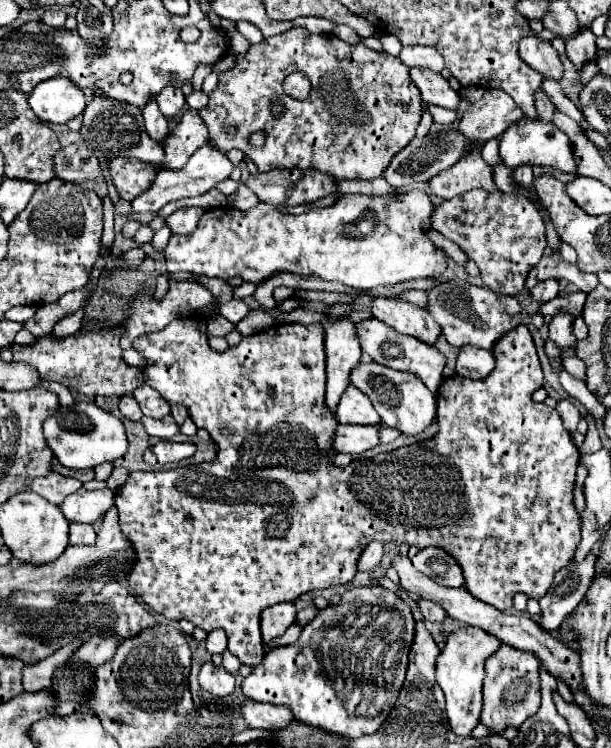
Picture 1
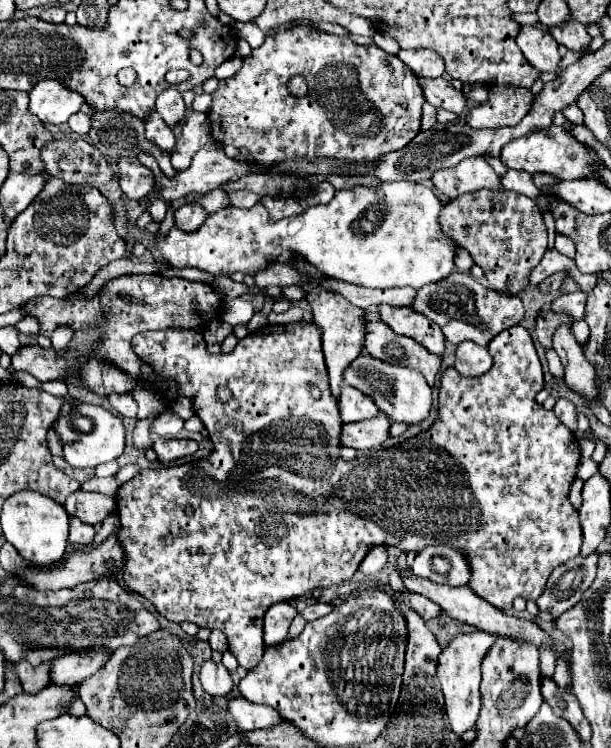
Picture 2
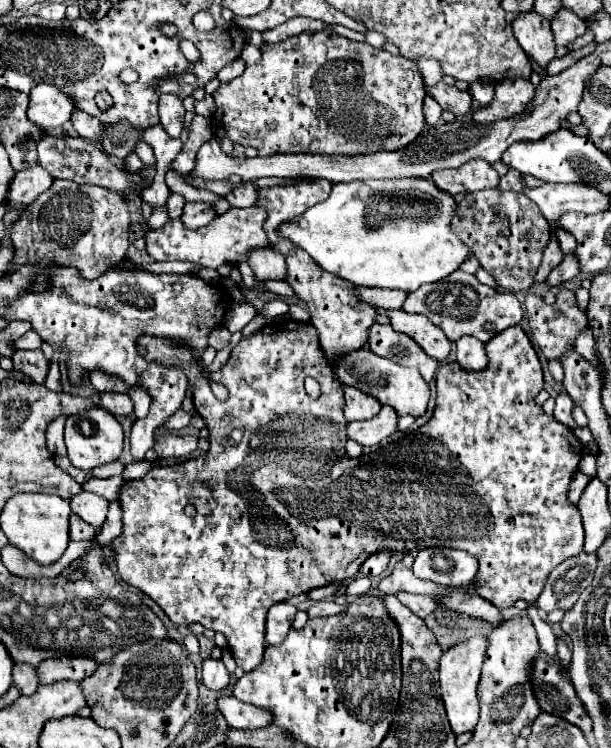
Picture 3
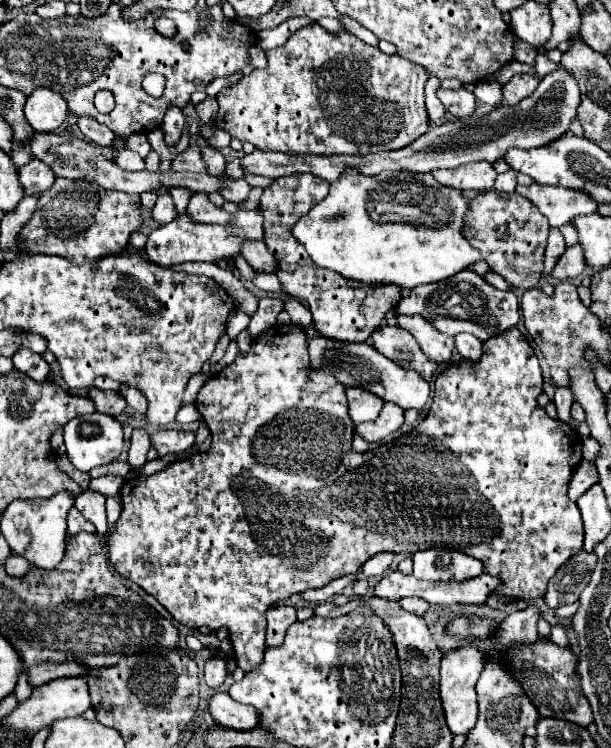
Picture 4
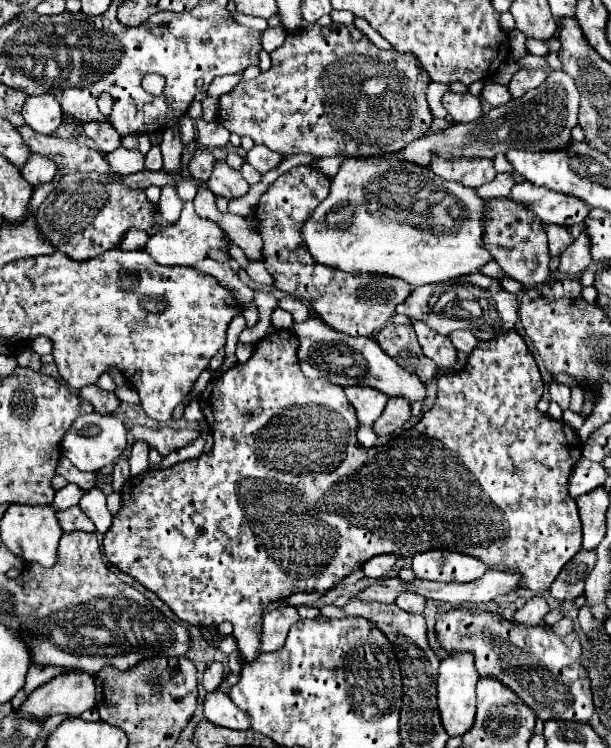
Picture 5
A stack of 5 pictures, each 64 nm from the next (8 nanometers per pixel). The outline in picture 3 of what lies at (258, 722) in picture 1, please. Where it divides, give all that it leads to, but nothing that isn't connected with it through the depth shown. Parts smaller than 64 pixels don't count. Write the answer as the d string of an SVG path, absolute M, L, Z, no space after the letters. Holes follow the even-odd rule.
M234 696L218 698L216 706L230 728L252 730L252 728L264 728L272 722L272 716L268 714L268 710L256 708L252 704L244 704L244 702L236 700Z

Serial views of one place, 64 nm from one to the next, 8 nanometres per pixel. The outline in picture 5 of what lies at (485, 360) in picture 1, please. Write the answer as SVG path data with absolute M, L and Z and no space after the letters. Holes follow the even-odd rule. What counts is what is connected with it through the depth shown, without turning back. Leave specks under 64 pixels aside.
M468 330L452 332L452 334L450 334L450 340L454 342L454 346L456 346L458 352L466 352L466 354L470 354L470 352L474 350L474 346L478 344L476 336L474 336L472 332L468 332Z

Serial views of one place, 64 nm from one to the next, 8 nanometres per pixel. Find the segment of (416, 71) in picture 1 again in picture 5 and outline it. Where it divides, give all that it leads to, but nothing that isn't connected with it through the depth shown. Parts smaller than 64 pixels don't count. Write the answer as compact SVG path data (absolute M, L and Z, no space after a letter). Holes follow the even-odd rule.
M446 92L444 98L442 98L442 104L448 110L448 114L452 116L452 120L458 122L458 124L474 122L474 120L478 120L484 114L480 98L472 96L470 92L466 92L466 94Z

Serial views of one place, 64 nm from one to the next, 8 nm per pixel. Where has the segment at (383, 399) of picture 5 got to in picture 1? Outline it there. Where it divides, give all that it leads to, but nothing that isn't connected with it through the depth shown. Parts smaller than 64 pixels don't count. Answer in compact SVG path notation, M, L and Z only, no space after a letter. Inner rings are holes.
M354 386L346 388L336 410L336 418L340 424L380 424L380 416L372 408L368 396Z

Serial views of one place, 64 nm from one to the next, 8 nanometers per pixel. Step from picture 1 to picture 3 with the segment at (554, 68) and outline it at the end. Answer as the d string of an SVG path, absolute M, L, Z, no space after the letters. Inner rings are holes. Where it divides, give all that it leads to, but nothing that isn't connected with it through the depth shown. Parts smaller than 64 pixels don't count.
M534 8L528 12L518 12L512 22L512 30L524 52L532 56L542 68L554 58L556 46L550 30L550 20L538 16Z

